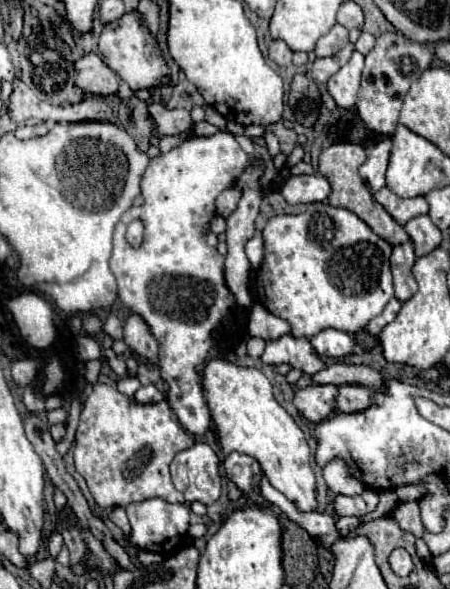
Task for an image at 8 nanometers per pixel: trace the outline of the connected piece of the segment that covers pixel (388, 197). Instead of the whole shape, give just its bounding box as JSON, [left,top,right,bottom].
[375,187,429,225]

